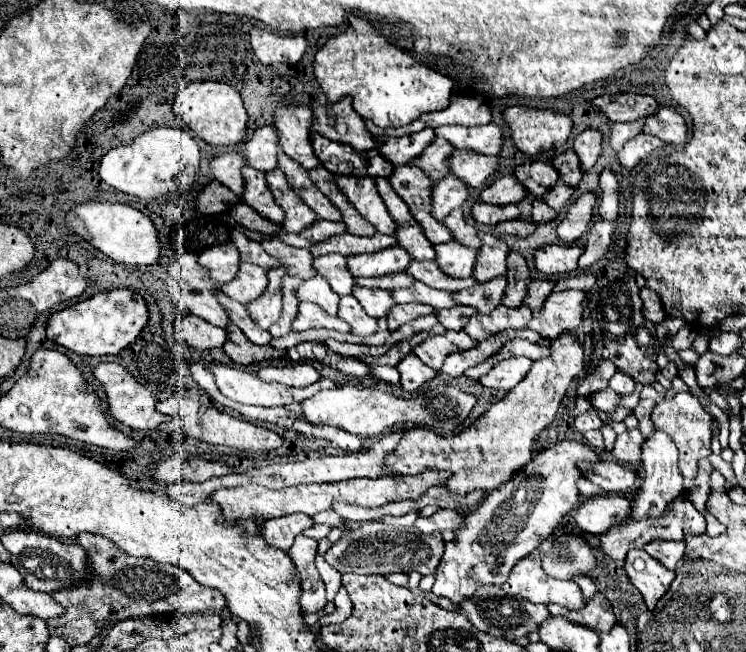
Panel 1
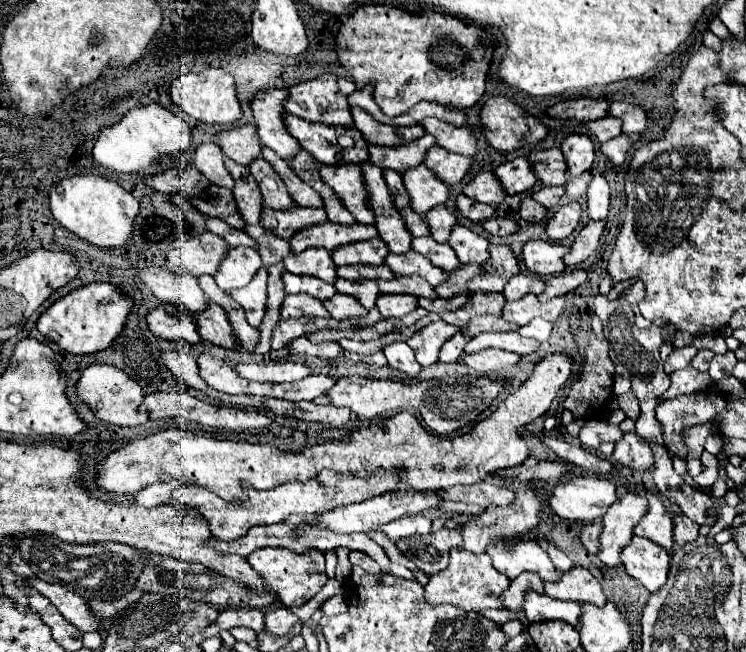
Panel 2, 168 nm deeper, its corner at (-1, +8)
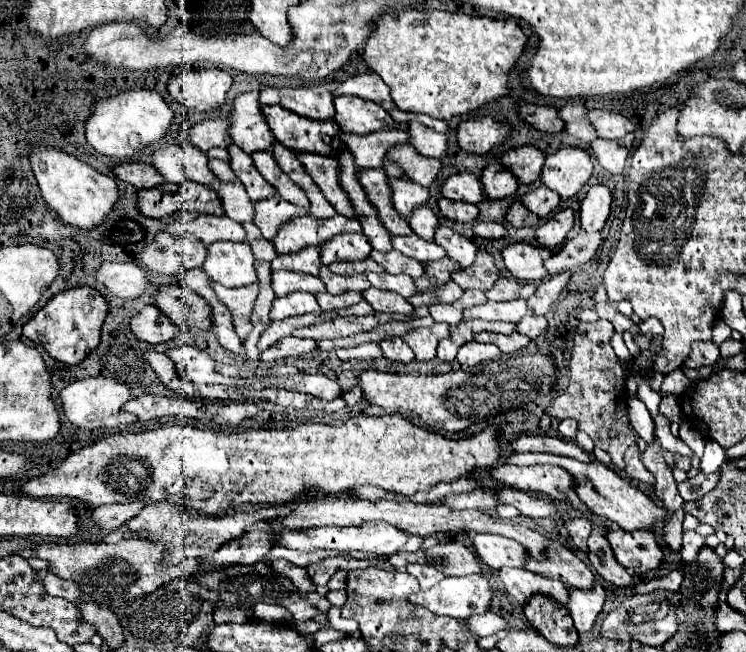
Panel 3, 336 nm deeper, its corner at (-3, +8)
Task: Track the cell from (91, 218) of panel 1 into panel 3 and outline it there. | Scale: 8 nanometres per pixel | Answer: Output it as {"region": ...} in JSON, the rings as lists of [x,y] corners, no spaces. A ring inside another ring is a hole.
{"region":[[[36,147],[32,149],[30,163],[32,163],[44,201],[48,203],[52,211],[60,215],[64,223],[72,227],[96,229],[98,225],[106,221],[110,211],[114,211],[114,207],[118,205],[120,193],[118,193],[116,181],[112,177],[98,173],[94,167],[78,161],[72,155],[66,155],[62,151],[48,149],[48,147]]]}

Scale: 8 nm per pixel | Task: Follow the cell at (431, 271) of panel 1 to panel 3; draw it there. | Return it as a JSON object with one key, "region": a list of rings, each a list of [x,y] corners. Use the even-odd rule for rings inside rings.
{"region":[[[372,251],[370,255],[378,265],[382,265],[388,273],[392,275],[400,275],[400,273],[406,273],[410,275],[412,279],[418,279],[422,277],[426,271],[424,271],[424,265],[418,263],[416,259],[412,257],[406,257],[402,255],[400,251],[388,251],[388,253],[382,253],[382,251]]]}

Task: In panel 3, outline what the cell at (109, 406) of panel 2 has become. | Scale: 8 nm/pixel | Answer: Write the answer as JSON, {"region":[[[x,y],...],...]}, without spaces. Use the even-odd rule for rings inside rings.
{"region":[[[86,377],[80,381],[70,383],[68,387],[64,387],[60,391],[60,399],[64,403],[64,413],[66,417],[82,429],[98,429],[98,427],[118,427],[122,423],[132,423],[136,421],[134,415],[122,411],[124,403],[132,399],[130,389],[124,383],[118,383],[114,379],[108,377]]]}

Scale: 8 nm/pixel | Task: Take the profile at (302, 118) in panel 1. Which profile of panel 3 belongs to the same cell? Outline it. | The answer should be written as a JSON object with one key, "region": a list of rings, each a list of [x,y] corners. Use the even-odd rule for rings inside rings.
{"region":[[[260,91],[242,93],[234,99],[234,109],[230,111],[230,139],[236,143],[242,151],[254,153],[254,151],[268,151],[272,149],[272,143],[276,141],[264,115],[262,105],[258,101]]]}

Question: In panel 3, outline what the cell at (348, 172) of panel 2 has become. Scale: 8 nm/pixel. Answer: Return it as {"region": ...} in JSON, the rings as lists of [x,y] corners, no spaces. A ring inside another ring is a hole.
{"region":[[[300,153],[298,155],[310,177],[316,181],[316,185],[322,189],[324,197],[330,201],[330,205],[344,217],[354,217],[354,207],[346,195],[346,191],[340,185],[340,163],[334,157],[322,157],[316,153]]]}

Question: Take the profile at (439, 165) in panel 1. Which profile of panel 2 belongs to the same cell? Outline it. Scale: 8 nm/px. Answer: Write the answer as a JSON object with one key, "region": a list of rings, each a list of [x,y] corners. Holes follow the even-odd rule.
{"region":[[[422,135],[420,139],[414,139],[410,143],[394,145],[394,147],[384,147],[384,145],[372,145],[368,143],[368,153],[370,153],[370,163],[376,163],[376,167],[386,167],[392,171],[406,171],[410,167],[416,167],[422,163],[426,151],[434,145],[432,135]]]}

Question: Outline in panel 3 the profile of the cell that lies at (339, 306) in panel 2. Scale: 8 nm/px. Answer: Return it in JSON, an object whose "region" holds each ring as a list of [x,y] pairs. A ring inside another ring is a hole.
{"region":[[[348,291],[348,293],[342,293],[342,295],[318,293],[316,295],[316,301],[322,307],[322,311],[338,311],[338,309],[344,309],[344,307],[350,307],[350,305],[360,303],[362,301],[362,295],[358,295],[354,291]]]}

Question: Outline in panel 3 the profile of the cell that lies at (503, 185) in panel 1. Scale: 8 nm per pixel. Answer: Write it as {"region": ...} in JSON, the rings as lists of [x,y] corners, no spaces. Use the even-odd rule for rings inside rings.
{"region":[[[474,173],[450,175],[446,183],[442,185],[442,195],[452,201],[464,201],[464,203],[474,203],[474,205],[484,201],[482,181]]]}

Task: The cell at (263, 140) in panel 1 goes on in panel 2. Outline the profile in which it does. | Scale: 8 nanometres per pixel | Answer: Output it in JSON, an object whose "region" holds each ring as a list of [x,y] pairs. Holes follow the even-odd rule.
{"region":[[[242,125],[218,133],[218,145],[226,157],[230,157],[240,165],[248,165],[254,157],[260,155],[262,149],[254,125]]]}

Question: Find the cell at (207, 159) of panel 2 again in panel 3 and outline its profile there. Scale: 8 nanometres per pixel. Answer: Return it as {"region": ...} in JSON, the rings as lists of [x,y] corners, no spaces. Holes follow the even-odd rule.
{"region":[[[164,145],[154,151],[152,165],[168,183],[182,183],[182,177],[202,185],[212,185],[216,181],[216,175],[208,167],[208,157],[194,145]]]}

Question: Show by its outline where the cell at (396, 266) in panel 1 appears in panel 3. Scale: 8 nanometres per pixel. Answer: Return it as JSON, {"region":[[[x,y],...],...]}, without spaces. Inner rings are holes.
{"region":[[[362,233],[336,235],[322,245],[322,263],[330,265],[334,261],[362,261],[370,257],[370,241]]]}

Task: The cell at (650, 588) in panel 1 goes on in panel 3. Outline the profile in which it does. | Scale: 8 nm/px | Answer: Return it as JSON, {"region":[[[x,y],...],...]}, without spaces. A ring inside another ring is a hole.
{"region":[[[614,529],[608,531],[608,541],[612,545],[612,551],[618,559],[620,565],[624,565],[626,569],[632,569],[636,575],[644,575],[648,571],[656,571],[662,565],[664,559],[664,551],[656,539],[656,535],[652,531],[622,531],[622,529]]]}

